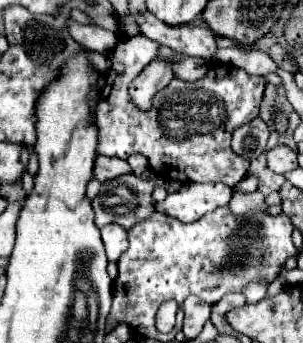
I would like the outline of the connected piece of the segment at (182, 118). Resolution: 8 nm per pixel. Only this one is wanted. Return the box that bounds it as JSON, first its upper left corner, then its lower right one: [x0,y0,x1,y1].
[96,35,266,187]

